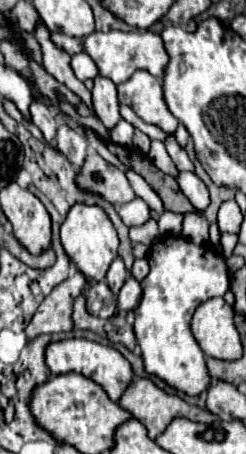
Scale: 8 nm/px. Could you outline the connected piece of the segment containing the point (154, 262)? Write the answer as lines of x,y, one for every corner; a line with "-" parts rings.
160,237
152,243
148,261
150,273
142,279
142,299
132,311
144,369
178,391
200,395
208,389
210,377
204,353
190,331
190,319
202,301
224,295
230,289
226,259
210,243
194,245
184,237

